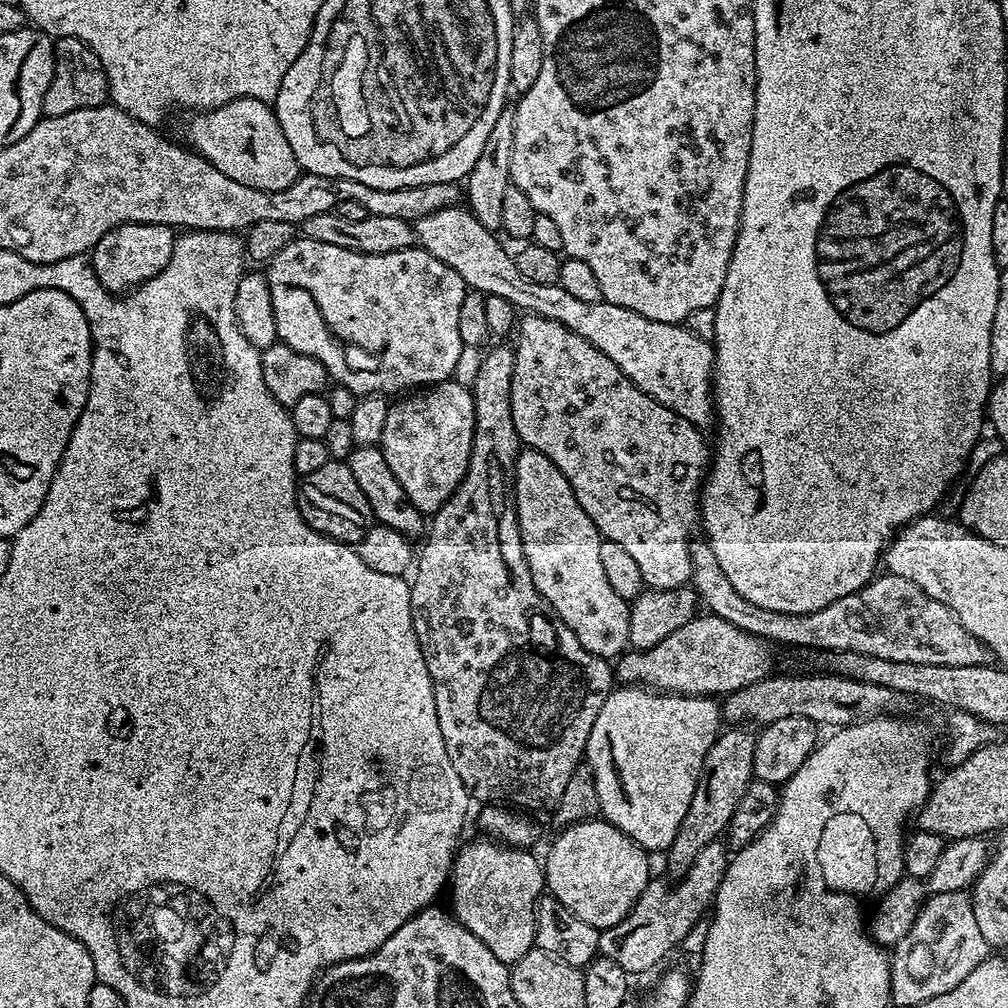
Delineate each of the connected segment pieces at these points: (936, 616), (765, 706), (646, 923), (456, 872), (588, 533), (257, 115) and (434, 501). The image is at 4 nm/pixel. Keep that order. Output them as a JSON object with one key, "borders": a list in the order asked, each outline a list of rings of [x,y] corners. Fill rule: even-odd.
{"borders":[[[[699,539],[690,543],[690,584],[699,603],[703,607],[705,604],[711,615],[726,618],[726,622],[738,626],[738,630],[761,636],[773,645],[789,644],[792,648],[821,652],[852,651],[894,662],[916,662],[918,665],[957,668],[993,663],[989,648],[978,642],[948,607],[930,598],[906,578],[889,572],[877,575],[854,594],[838,598],[838,602],[830,602],[830,606],[810,614],[798,616],[771,612],[762,610],[762,606],[754,606],[754,602],[742,598],[742,594],[730,586],[730,578],[722,574],[722,566],[718,566],[718,558],[714,558],[714,550],[710,550],[707,539]]],[[[773,674],[766,677],[765,680],[759,680],[757,684],[751,684],[737,692],[730,692],[722,700],[723,719],[732,726],[747,725],[749,723],[747,720],[757,720],[757,725],[763,726],[774,722],[782,722],[782,718],[810,718],[818,726],[829,724],[829,729],[839,730],[847,728],[849,724],[858,724],[891,713],[896,710],[892,708],[900,708],[906,702],[904,694],[887,689],[885,686],[854,681],[846,676],[812,675],[816,676],[779,676],[779,674]]],[[[715,840],[702,850],[702,854],[698,854],[691,870],[679,877],[675,881],[677,884],[649,879],[646,890],[642,890],[638,902],[628,911],[626,918],[601,931],[599,955],[618,962],[618,966],[630,974],[648,972],[655,964],[662,963],[675,950],[676,944],[682,943],[691,934],[700,915],[709,911],[728,869],[729,859],[729,849],[720,840]]],[[[479,838],[461,843],[452,862],[450,892],[452,888],[452,905],[450,911],[457,922],[466,926],[478,942],[484,942],[487,949],[494,953],[502,963],[515,964],[522,954],[531,950],[536,942],[536,904],[545,891],[544,870],[539,859],[535,860],[531,851],[522,848],[510,848],[491,838]]],[[[524,448],[514,466],[514,499],[520,537],[534,586],[548,600],[562,622],[590,650],[590,654],[616,658],[629,647],[629,601],[618,598],[602,571],[598,546],[600,531],[590,522],[570,482],[546,458],[546,454]]],[[[243,96],[229,104],[201,111],[188,124],[188,140],[222,174],[242,182],[242,186],[254,186],[258,190],[273,192],[286,190],[301,175],[302,169],[282,134],[275,111],[269,105],[252,96]]],[[[454,379],[445,380],[442,384],[434,384],[417,391],[415,394],[408,394],[403,398],[397,399],[396,403],[399,404],[400,408],[396,407],[396,412],[386,414],[386,426],[382,430],[382,438],[378,445],[384,452],[384,457],[390,466],[390,470],[394,473],[394,478],[398,478],[402,490],[406,490],[406,498],[410,498],[410,502],[414,502],[414,506],[418,506],[418,510],[425,514],[436,513],[450,499],[452,491],[464,481],[464,475],[470,462],[470,450],[472,449],[472,439],[474,438],[474,398],[467,387],[461,385],[459,388],[452,388],[454,383]]]]}

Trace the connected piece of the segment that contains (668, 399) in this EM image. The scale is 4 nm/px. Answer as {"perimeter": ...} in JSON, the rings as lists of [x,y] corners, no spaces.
{"perimeter":[[[467,207],[434,210],[415,221],[414,231],[419,247],[438,258],[438,262],[446,262],[471,291],[506,298],[521,313],[550,318],[566,326],[566,330],[574,330],[578,338],[586,338],[586,342],[602,350],[650,398],[674,410],[674,414],[686,418],[695,428],[704,430],[708,423],[713,423],[712,370],[716,367],[716,353],[709,341],[698,338],[684,324],[654,322],[603,299],[597,304],[582,302],[562,290],[560,283],[543,285],[524,278],[515,265],[515,255],[508,253],[496,241],[497,233],[482,226]]]}

